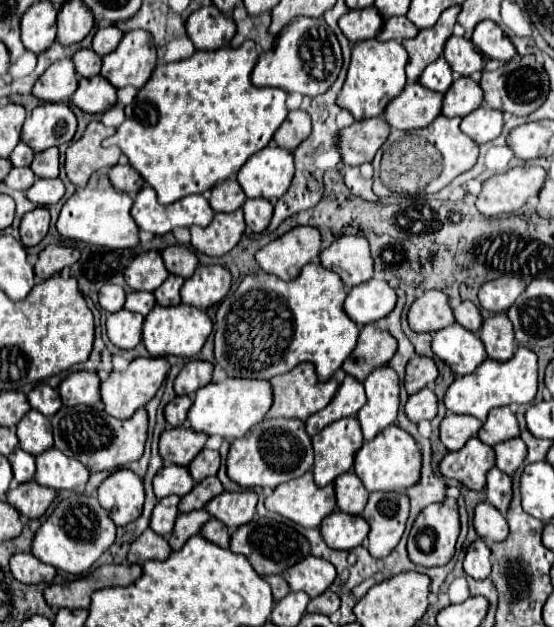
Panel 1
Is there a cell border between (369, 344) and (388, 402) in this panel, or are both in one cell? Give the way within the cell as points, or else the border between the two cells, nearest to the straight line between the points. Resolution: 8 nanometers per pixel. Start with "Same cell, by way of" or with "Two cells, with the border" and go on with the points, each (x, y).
Two cells, with the border (363, 382), (364, 379), (366, 379), (366, 377), (368, 377), (368, 375), (370, 375), (370, 373), (374, 369), (389, 364)

